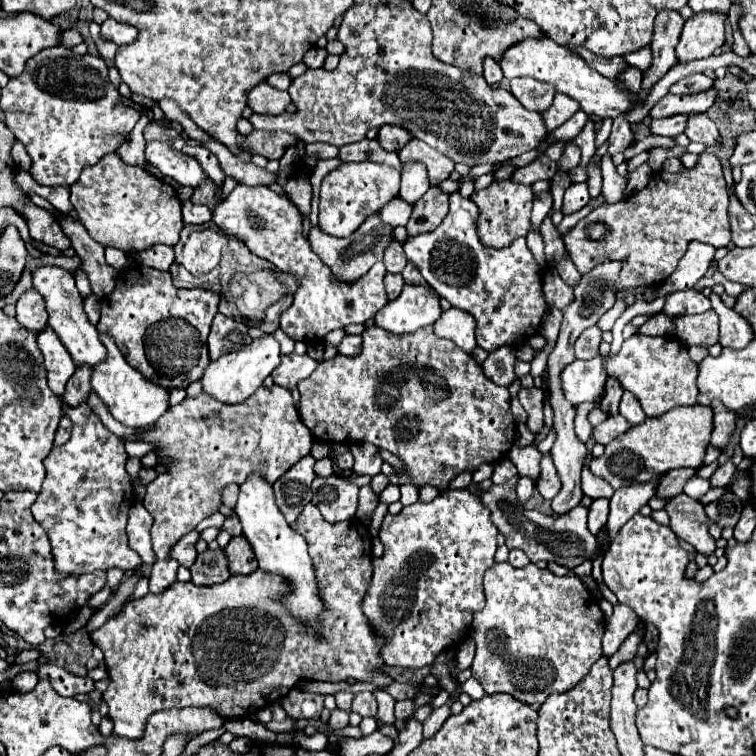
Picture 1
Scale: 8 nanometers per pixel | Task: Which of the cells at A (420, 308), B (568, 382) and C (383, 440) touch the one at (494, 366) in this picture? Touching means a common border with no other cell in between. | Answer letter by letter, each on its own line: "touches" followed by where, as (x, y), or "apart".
A: apart
B: apart
C: touches (492, 380)

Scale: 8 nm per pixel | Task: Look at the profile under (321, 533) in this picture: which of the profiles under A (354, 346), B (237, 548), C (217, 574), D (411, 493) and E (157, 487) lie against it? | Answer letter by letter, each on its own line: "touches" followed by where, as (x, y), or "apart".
A: apart
B: touches (245, 574)
C: touches (209, 585)
D: apart
E: touches (163, 589)

